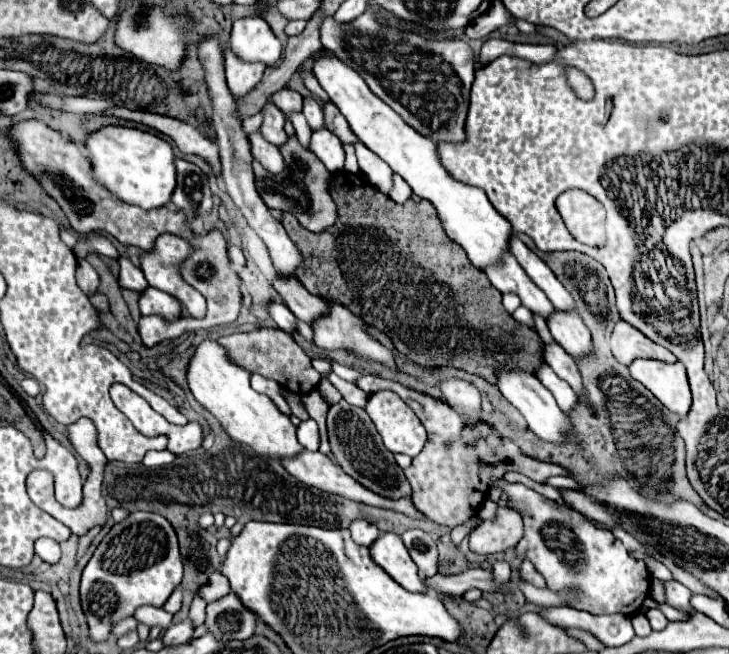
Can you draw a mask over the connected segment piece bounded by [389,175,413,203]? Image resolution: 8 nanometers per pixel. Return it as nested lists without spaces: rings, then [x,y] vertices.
[[[393,175],[393,181],[397,181],[397,183],[391,187],[389,197],[391,197],[391,199],[395,199],[397,203],[407,201],[407,199],[413,195],[413,193],[411,193],[411,189],[409,189],[409,185],[407,185],[399,175]]]

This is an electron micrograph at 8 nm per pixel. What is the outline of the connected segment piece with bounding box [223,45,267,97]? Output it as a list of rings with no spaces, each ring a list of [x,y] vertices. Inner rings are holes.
[[[225,45],[225,75],[227,75],[227,85],[229,91],[233,93],[233,97],[243,97],[247,95],[263,77],[265,71],[265,63],[249,63],[239,59],[229,45]]]

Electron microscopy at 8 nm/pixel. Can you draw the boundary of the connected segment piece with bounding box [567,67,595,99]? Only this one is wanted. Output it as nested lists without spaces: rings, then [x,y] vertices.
[[[567,69],[567,77],[569,77],[569,83],[571,87],[575,89],[575,93],[581,97],[581,99],[591,99],[595,93],[593,93],[593,85],[591,81],[587,79],[585,73],[577,71],[577,69]]]

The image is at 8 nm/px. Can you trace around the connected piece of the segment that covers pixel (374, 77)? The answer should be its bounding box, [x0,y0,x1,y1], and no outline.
[321,11,473,143]

